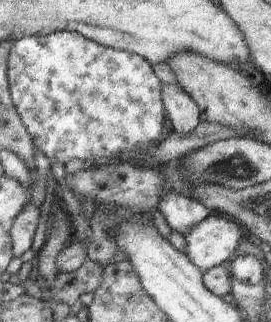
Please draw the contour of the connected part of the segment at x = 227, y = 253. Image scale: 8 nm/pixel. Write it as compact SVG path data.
M212 212L195 223L185 240L185 255L202 272L228 263L237 255L243 228L221 213Z

